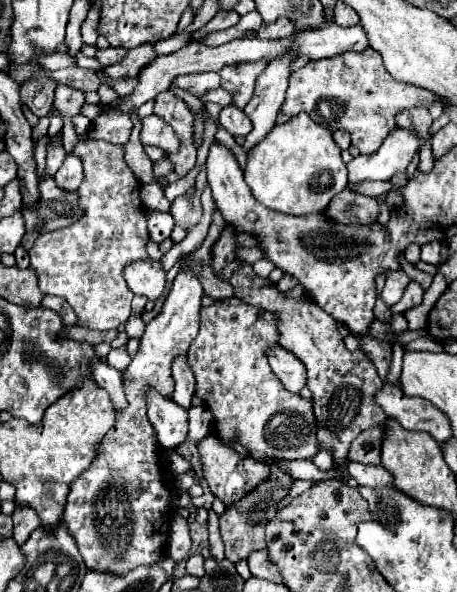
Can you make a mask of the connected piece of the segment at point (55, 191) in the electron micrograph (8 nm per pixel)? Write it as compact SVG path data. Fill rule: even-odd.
M42 179L40 193L42 197L34 207L22 207L26 229L32 229L38 219L44 219L46 221L44 229L54 231L72 225L72 221L78 221L78 217L82 217L82 209L78 209L76 191L58 189L54 179Z

